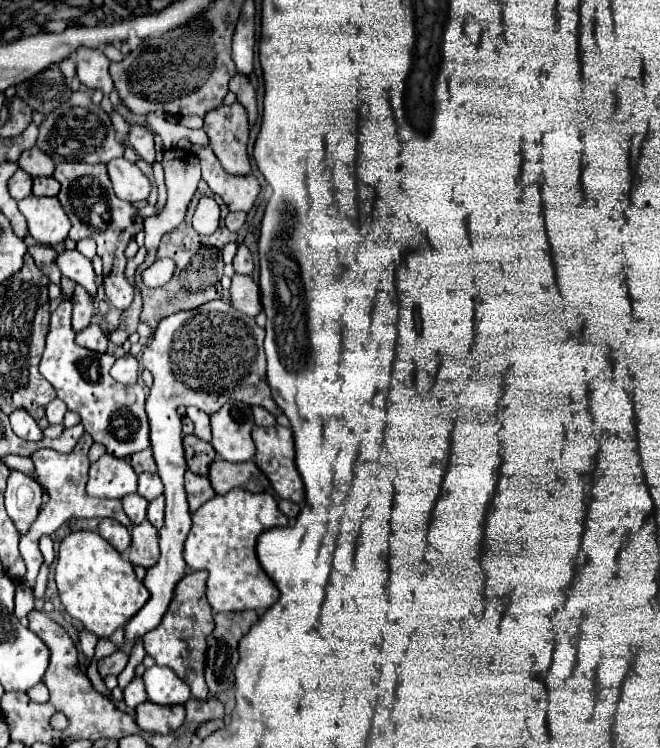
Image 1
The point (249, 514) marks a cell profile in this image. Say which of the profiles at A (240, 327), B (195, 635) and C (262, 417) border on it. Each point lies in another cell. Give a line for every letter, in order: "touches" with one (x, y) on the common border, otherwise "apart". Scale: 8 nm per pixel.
A: touches (185, 541)
B: touches (205, 586)
C: apart

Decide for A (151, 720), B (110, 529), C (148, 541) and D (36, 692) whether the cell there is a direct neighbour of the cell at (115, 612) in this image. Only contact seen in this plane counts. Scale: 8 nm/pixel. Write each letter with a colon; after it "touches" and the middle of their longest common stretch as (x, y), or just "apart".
A: apart
B: touches (109, 543)
C: touches (128, 560)
D: apart

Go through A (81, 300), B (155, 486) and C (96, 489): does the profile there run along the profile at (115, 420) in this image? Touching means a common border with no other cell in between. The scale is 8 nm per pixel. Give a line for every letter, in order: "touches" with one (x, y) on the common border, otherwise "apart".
A: touches (71, 316)
B: apart
C: touches (115, 455)

